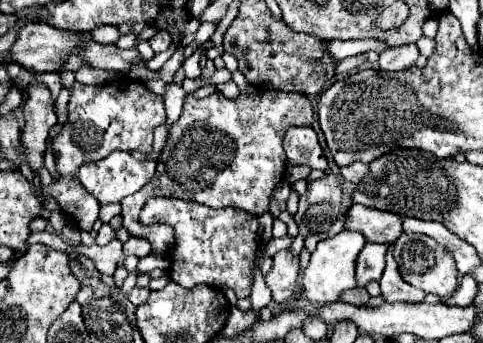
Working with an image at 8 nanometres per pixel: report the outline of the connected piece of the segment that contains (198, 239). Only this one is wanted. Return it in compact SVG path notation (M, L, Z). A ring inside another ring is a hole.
M150 198L142 212L142 224L164 222L174 228L176 248L170 266L170 278L184 288L192 288L196 284L208 286L228 286L236 292L238 298L250 296L252 286L252 260L258 254L258 218L254 214L234 210L234 208L208 208L192 200L176 200L176 198Z

